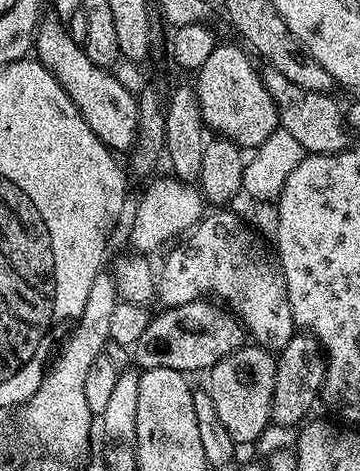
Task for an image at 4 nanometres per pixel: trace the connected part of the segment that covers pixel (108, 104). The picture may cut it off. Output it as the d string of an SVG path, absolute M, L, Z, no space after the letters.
M46 19L37 30L35 45L36 59L63 86L63 90L75 102L79 114L83 114L83 122L95 130L99 139L114 153L125 154L132 149L133 139L137 137L137 96L121 80L116 80L108 68L95 66L91 58L87 58L84 47L76 44L69 37L68 27L57 20Z

